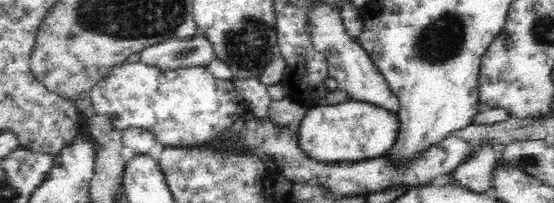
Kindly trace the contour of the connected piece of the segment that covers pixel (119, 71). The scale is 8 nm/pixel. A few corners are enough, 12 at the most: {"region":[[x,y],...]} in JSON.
{"region":[[113,66],[94,114],[166,147],[209,145],[249,111],[207,66]]}

